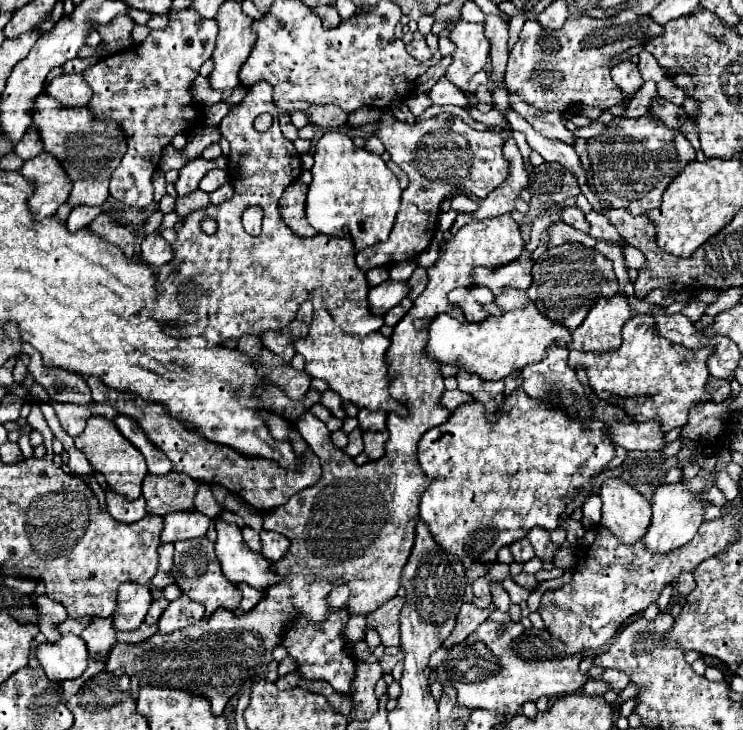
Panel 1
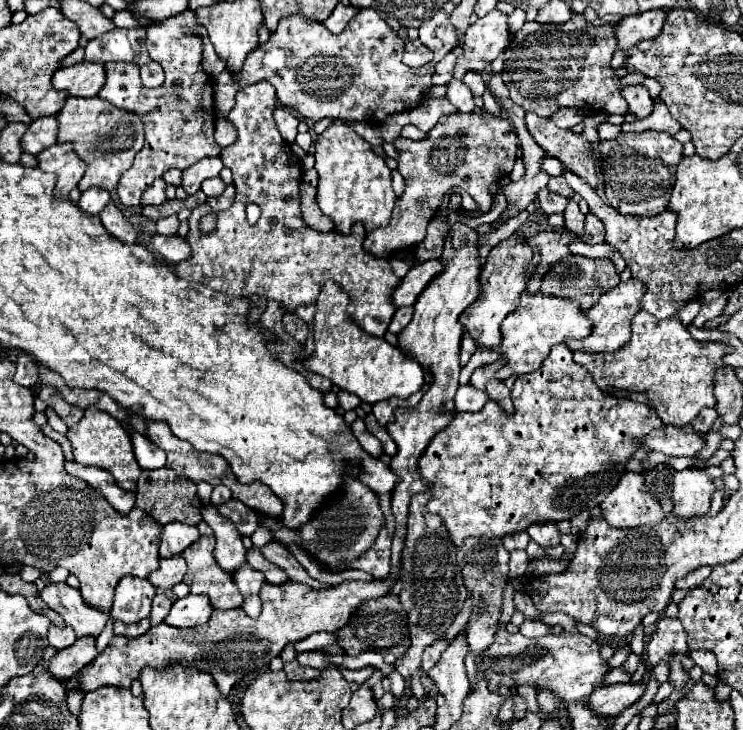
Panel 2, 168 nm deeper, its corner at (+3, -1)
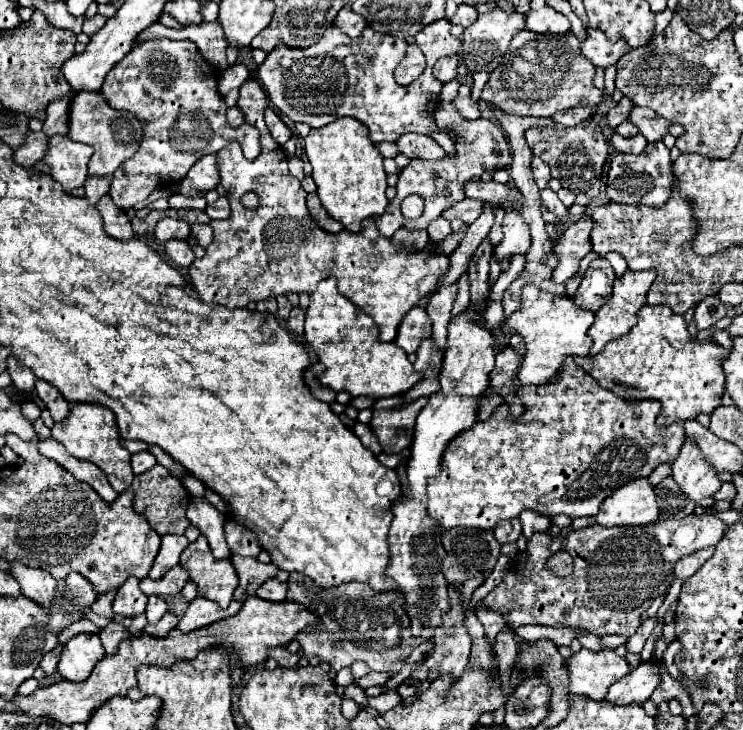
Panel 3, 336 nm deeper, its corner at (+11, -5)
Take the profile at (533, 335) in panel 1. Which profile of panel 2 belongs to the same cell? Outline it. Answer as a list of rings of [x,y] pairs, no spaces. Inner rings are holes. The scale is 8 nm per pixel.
[[[525,291],[521,295],[519,307],[511,311],[503,319],[503,325],[501,325],[503,343],[495,349],[505,353],[507,367],[497,371],[497,379],[505,381],[511,375],[517,377],[517,375],[537,371],[553,345],[565,343],[569,339],[585,339],[587,335],[591,335],[591,329],[593,329],[593,323],[589,323],[589,319],[581,311],[581,303],[571,301],[571,299],[557,299],[557,297],[541,295],[541,293],[531,295]]]

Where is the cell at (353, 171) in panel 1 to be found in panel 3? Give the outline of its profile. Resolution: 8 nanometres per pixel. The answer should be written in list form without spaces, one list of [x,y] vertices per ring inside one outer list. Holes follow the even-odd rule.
[[[343,117],[321,129],[311,129],[305,137],[305,155],[313,167],[313,181],[325,211],[339,221],[345,231],[355,233],[361,229],[363,219],[383,215],[389,203],[385,197],[387,173],[383,169],[383,157],[369,139],[365,125],[357,119]]]

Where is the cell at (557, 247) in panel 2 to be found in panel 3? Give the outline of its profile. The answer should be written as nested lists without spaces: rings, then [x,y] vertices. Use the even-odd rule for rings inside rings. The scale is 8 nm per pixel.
[[[583,215],[579,221],[571,223],[557,241],[553,241],[553,255],[557,257],[557,267],[551,273],[553,283],[567,281],[579,269],[579,261],[591,251],[591,229],[591,215]]]

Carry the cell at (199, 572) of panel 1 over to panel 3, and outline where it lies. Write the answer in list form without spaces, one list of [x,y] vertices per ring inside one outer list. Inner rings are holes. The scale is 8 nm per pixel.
[[[201,535],[181,555],[181,567],[189,573],[189,581],[197,585],[197,595],[215,601],[227,609],[237,587],[237,573],[229,559],[215,559],[207,539]]]

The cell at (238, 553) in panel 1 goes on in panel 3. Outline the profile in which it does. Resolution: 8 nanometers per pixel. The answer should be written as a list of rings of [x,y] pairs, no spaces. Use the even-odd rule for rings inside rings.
[[[191,499],[191,505],[187,509],[187,519],[201,529],[217,559],[229,559],[231,551],[223,535],[223,523],[225,523],[223,513],[219,513],[207,499]]]

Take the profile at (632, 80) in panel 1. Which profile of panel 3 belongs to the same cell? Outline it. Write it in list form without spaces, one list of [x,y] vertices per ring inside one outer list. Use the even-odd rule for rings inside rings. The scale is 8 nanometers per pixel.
[[[637,105],[629,113],[629,123],[633,123],[647,141],[659,141],[669,127],[667,119],[661,119],[655,111],[649,111],[647,107],[637,107]]]

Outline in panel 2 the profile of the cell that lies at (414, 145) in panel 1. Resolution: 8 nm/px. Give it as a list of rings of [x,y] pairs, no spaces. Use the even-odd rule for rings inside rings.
[[[483,111],[441,117],[435,129],[429,131],[429,139],[411,141],[399,137],[395,147],[399,151],[399,173],[405,179],[405,193],[395,201],[389,225],[385,229],[373,229],[365,239],[365,249],[379,257],[395,255],[397,251],[419,245],[431,217],[441,207],[443,195],[451,185],[465,185],[465,191],[475,199],[481,199],[483,195],[483,211],[489,211],[489,185],[511,173],[519,153],[519,139],[505,115],[495,117]]]

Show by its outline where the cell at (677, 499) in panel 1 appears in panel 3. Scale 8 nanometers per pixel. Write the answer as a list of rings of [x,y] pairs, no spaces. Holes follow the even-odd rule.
[[[691,439],[683,443],[677,459],[673,459],[669,467],[671,477],[683,495],[695,503],[713,497],[721,487],[717,471],[705,463],[703,455],[697,451],[697,445]]]

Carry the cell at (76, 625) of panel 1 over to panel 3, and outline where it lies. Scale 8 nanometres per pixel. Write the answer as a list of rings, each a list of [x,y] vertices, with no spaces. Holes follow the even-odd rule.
[[[59,643],[55,649],[51,649],[51,651],[47,651],[45,655],[43,655],[43,659],[41,659],[41,669],[45,671],[45,675],[51,675],[51,673],[55,673],[57,671],[57,661],[59,661],[59,657],[61,657],[61,651],[63,651],[63,645]]]

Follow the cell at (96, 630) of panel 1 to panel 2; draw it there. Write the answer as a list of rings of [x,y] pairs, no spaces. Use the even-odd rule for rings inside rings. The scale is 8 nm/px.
[[[49,583],[39,595],[49,609],[59,613],[63,621],[69,627],[73,627],[77,637],[83,637],[83,635],[97,637],[109,619],[105,613],[89,607],[83,601],[81,593],[69,587],[67,583]]]

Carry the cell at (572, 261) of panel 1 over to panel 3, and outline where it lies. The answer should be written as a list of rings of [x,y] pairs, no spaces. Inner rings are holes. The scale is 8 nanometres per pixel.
[[[599,257],[589,265],[577,293],[569,295],[569,299],[577,307],[595,313],[601,305],[605,305],[609,301],[613,281],[615,281],[613,267],[609,265],[609,261],[605,257]]]

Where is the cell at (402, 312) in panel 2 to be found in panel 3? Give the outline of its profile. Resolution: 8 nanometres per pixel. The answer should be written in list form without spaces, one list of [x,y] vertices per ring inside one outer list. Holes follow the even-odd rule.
[[[413,307],[401,321],[395,337],[395,345],[405,349],[407,353],[415,353],[423,339],[431,337],[431,319],[421,307]]]

